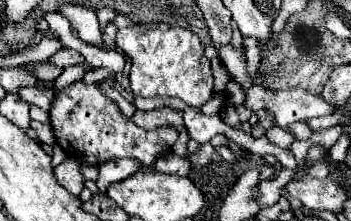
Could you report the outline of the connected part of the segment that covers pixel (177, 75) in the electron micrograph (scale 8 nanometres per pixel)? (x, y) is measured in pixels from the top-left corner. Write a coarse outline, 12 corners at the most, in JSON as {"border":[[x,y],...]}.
{"border":[[163,22],[119,30],[135,96],[195,110],[213,96],[195,32]]}

